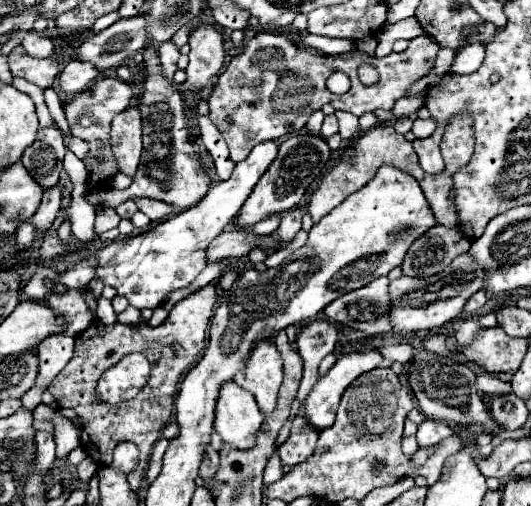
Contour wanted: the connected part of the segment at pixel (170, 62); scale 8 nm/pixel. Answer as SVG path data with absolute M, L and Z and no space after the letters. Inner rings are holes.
M171 41L161 43L161 47L159 47L159 61L161 61L163 75L169 81L173 81L173 75L177 71L177 59L179 59L179 49Z

